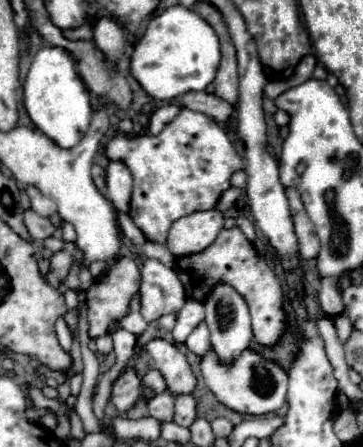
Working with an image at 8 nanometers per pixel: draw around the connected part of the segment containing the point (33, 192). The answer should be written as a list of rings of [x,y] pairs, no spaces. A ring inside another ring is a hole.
[[[28,185],[28,187],[26,187],[26,193],[28,193],[28,197],[30,197],[32,209],[34,209],[38,215],[42,215],[42,217],[50,217],[50,215],[56,213],[56,203],[54,203],[52,199],[44,197],[36,187]]]

